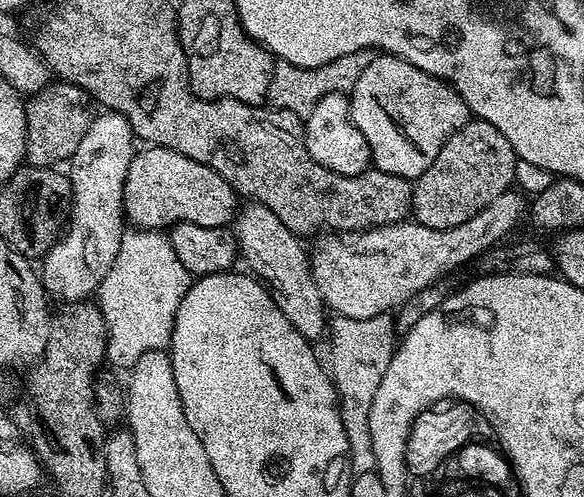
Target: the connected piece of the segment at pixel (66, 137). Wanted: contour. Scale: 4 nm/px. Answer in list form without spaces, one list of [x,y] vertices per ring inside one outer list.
[[[52,83],[25,104],[26,147],[24,155],[29,166],[46,169],[67,162],[74,155],[82,135],[86,135],[93,114],[80,102],[81,90],[67,83]]]

